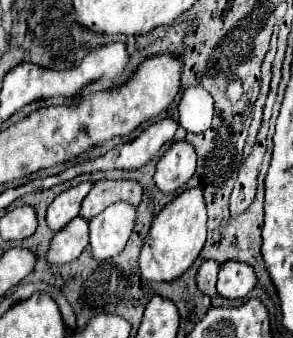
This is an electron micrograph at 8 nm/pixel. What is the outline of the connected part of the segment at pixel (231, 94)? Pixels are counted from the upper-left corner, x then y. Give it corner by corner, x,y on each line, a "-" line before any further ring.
232,79
232,81
226,85
226,89
224,89
224,97
228,99
228,103
230,103
230,105
238,103
238,101
242,99
242,95
244,95
242,81
236,81
236,79

